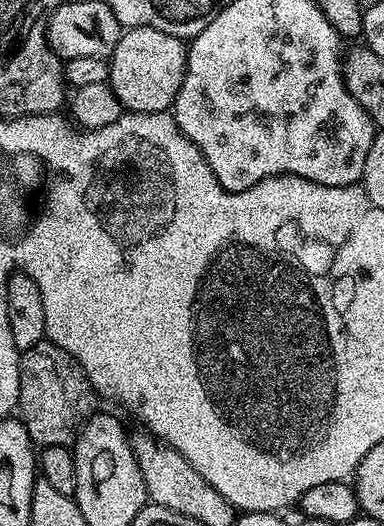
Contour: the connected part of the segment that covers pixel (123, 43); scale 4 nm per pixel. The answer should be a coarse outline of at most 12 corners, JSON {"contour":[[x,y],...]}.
{"contour":[[158,28],[121,33],[107,83],[133,114],[164,114],[188,47]]}

